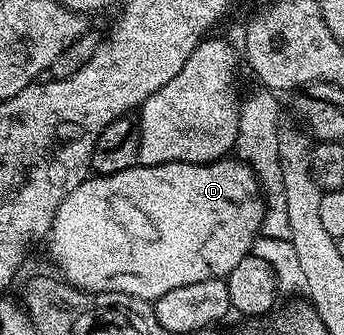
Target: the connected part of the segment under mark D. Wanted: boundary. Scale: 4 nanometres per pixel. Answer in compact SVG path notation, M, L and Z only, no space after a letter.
M237 158L135 166L111 176L94 174L60 202L48 233L50 256L58 263L61 279L75 288L119 292L153 302L176 286L229 276L236 262L251 255L265 212L258 177Z

